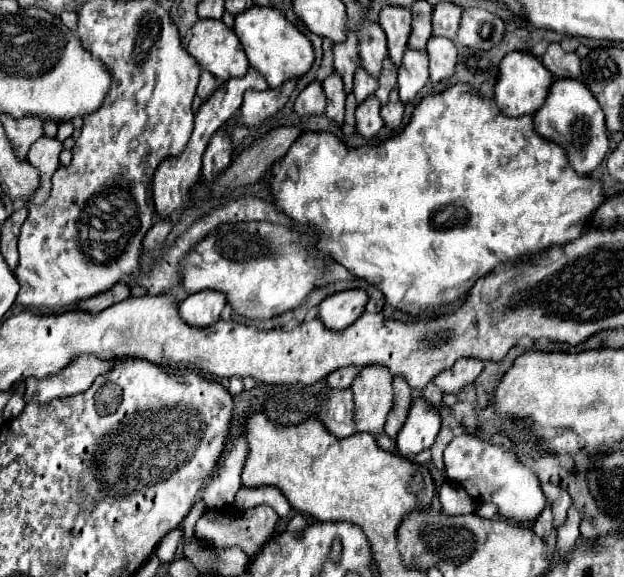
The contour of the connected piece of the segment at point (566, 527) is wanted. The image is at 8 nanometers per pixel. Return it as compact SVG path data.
M575 506L567 510L565 522L557 528L557 550L559 554L567 554L575 548L575 540L579 540L579 522L581 514Z

